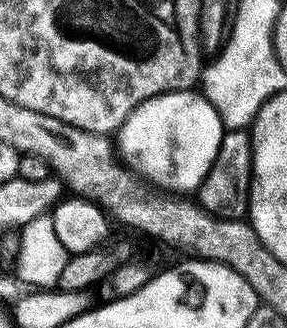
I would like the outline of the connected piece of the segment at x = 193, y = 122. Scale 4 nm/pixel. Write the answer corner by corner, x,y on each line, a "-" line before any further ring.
176,90
149,98
135,107
121,125
119,146
130,154
134,163
141,158
209,158
214,161
222,133
221,118
204,93

